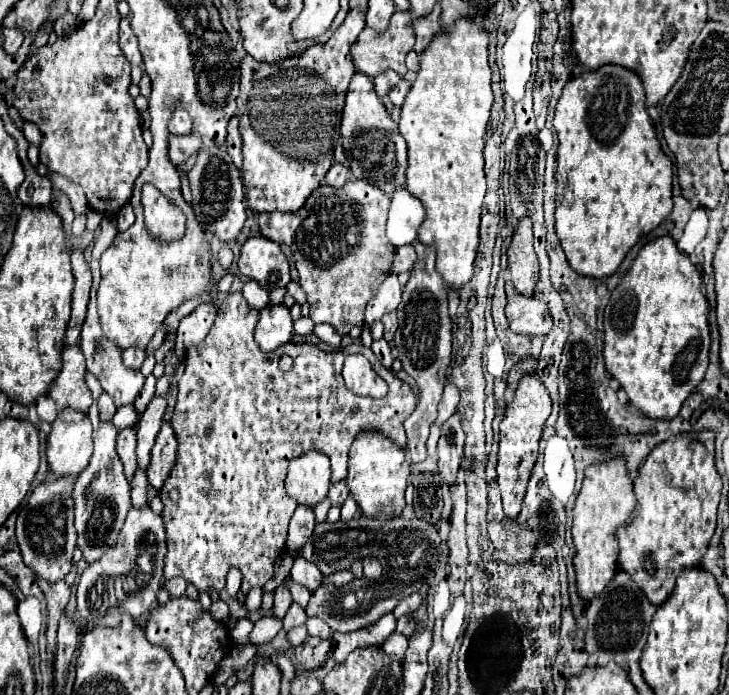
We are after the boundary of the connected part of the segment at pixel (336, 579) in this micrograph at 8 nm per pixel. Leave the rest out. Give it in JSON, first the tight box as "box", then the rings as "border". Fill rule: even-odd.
{"box":[324,571,352,585],"border":[[[340,571],[334,573],[332,577],[324,577],[324,585],[346,585],[348,581],[352,581],[352,571]]]}

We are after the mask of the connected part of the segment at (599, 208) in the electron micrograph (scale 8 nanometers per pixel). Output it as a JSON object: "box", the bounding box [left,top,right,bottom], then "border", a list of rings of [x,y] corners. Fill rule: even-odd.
{"box":[554,65,672,277],"border":[[[604,65],[572,77],[558,99],[554,129],[560,141],[556,155],[556,235],[578,275],[610,277],[644,231],[658,227],[672,211],[672,161],[662,151],[654,123],[646,113],[642,79],[636,71],[620,65]]]}

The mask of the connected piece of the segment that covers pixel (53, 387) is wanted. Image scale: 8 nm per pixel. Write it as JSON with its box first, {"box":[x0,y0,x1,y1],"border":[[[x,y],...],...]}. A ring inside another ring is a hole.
{"box":[48,347,92,411],"border":[[[66,347],[62,351],[62,369],[50,383],[48,397],[54,399],[58,409],[86,411],[92,405],[92,393],[84,381],[86,365],[80,347]]]}

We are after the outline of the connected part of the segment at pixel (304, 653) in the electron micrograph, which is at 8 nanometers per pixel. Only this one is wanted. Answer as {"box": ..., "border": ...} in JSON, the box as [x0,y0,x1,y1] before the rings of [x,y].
{"box":[294,637,332,671],"border":[[[308,637],[302,645],[298,645],[294,649],[294,663],[302,671],[312,671],[312,669],[324,665],[330,649],[332,649],[332,641],[330,639],[322,641],[318,637]]]}

